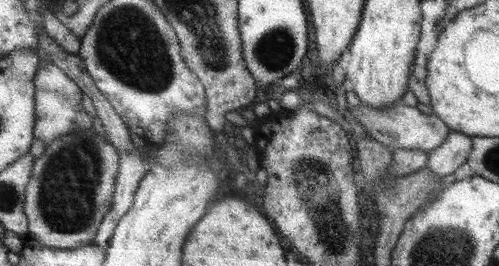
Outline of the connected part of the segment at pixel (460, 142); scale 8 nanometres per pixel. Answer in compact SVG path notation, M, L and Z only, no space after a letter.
M449 132L443 144L439 144L433 152L429 152L429 160L425 168L429 168L439 178L453 174L461 164L467 162L471 148L473 148L473 140L469 136L459 132Z

